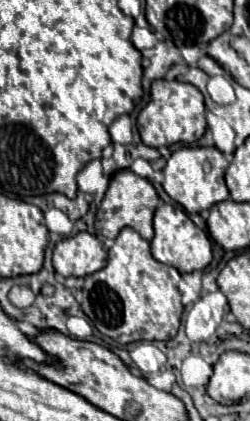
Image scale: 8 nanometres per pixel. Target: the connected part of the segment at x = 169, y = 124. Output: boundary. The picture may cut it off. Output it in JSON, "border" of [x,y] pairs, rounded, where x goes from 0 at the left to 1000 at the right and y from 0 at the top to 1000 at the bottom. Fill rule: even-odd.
{"border":[[[628,188],[604,202],[604,240],[564,259],[548,278],[548,306],[564,321],[564,335],[596,349],[652,349],[652,344],[692,344],[692,340],[772,340],[788,335],[820,306],[820,245],[812,226],[788,207],[764,197],[724,197],[724,192],[676,192],[676,188]]]}

